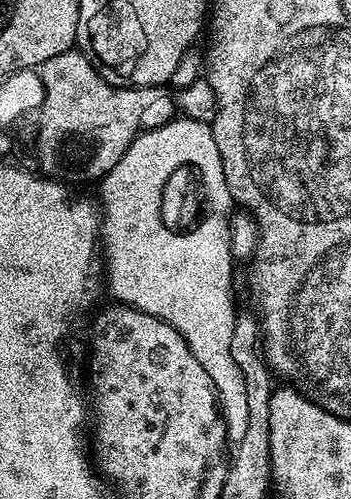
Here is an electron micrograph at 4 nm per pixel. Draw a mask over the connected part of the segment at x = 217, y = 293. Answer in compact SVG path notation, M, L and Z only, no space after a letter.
M175 117L159 127L153 127L150 131L144 131L131 141L124 157L116 161L105 177L100 180L102 187L102 199L100 198L100 243L104 248L104 271L110 274L110 291L115 295L119 304L134 307L137 311L148 313L152 317L162 319L168 325L172 325L184 337L188 349L204 365L204 373L212 381L215 391L218 392L218 410L222 413L222 420L226 422L226 438L231 444L236 445L240 437L248 430L248 392L244 385L244 373L240 373L240 365L236 365L236 357L232 353L232 333L234 332L234 266L236 260L230 248L230 221L232 218L232 200L230 190L224 177L224 165L220 157L220 149L216 149L216 137L211 124L201 123L195 119Z

